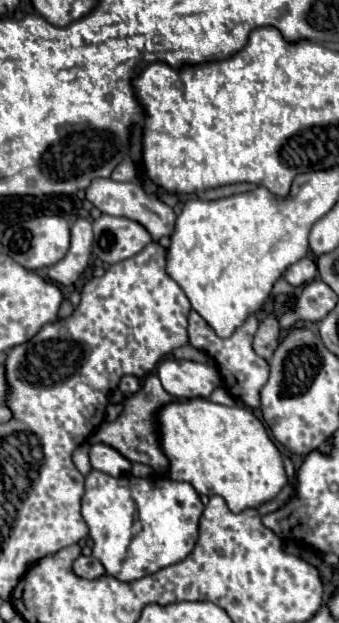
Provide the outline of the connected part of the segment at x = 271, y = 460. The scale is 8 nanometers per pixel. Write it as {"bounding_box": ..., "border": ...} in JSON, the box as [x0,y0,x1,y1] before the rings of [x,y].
{"bounding_box":[159,398,287,512],"border":[[[203,398],[173,402],[159,410],[161,448],[171,462],[169,478],[189,482],[203,496],[223,496],[233,512],[271,502],[287,484],[283,456],[265,426],[243,406],[221,406]]]}

